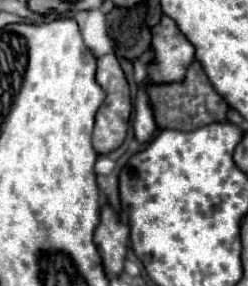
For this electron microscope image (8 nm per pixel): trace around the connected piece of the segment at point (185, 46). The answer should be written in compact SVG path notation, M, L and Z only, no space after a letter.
M163 16L161 22L151 28L151 36L151 48L155 50L155 66L147 70L147 78L151 78L151 82L179 82L179 78L187 74L187 66L195 60L193 44L167 16Z

